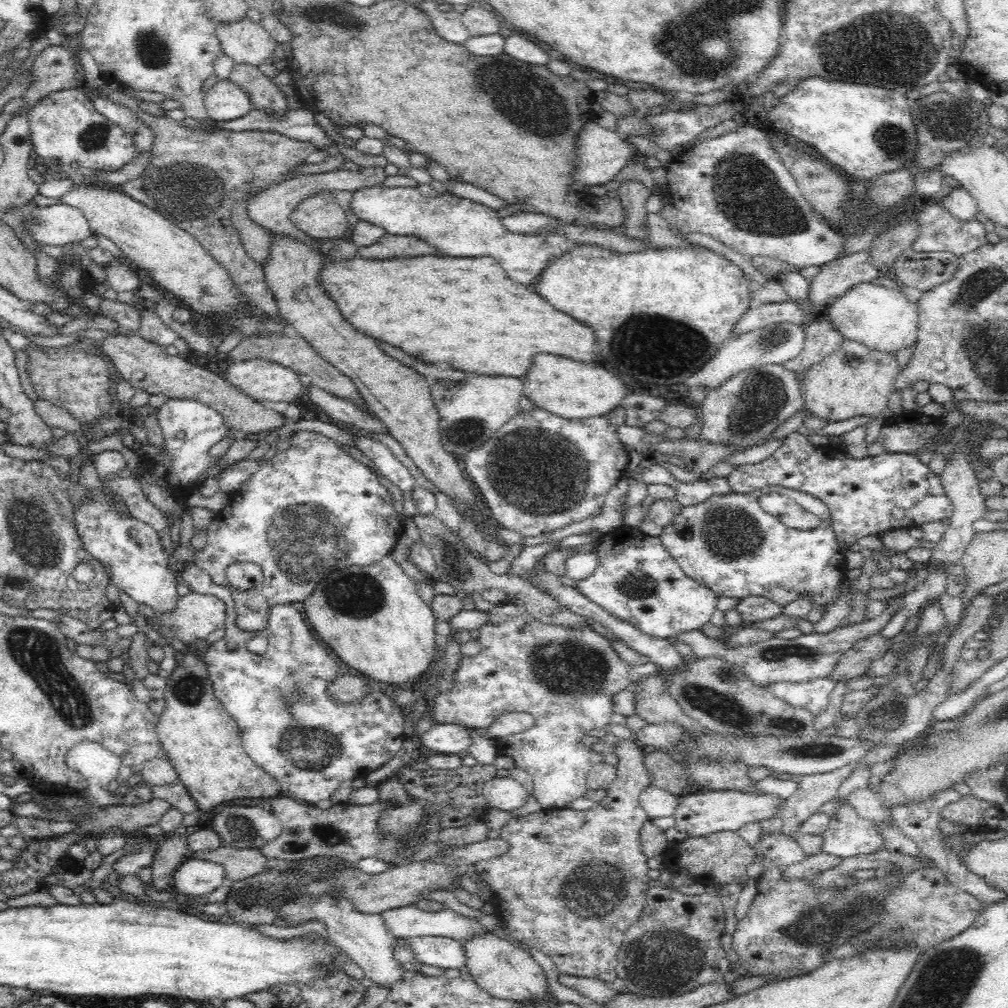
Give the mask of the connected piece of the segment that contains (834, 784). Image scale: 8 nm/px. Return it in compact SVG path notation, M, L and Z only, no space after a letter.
M857 762L829 773L805 775L802 781L798 782L798 792L784 800L784 810L780 811L784 833L796 833L798 826L804 823L809 815L816 813L823 804L834 799L839 787L856 766Z

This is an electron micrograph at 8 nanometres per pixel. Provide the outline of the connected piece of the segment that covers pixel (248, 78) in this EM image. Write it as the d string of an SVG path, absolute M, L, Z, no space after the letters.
M235 63L229 79L248 94L252 108L280 117L289 109L287 97L258 67Z

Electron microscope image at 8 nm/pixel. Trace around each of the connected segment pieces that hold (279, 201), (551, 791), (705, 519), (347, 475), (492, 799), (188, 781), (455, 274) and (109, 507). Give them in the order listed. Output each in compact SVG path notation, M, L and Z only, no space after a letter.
M359 166L358 170L336 169L330 172L305 174L297 177L290 177L276 182L272 186L257 193L254 198L249 200L247 213L250 220L268 229L272 234L290 235L300 241L310 242L312 239L308 234L303 233L291 222L290 213L298 206L300 201L313 194L333 193L335 190L360 190L376 185L382 185L390 175L386 174L384 167L378 166Z
M509 599L507 602L498 603L492 610L489 611L489 621L479 628L480 635L477 641L481 644L480 654L476 656L464 656L461 654L458 665L454 672L450 674L452 687L447 688L444 692L440 690L434 698L434 703L430 706L430 713L432 714L436 723L450 724L456 723L466 726L468 729L476 728L488 728L497 718L500 718L502 714L508 712L527 712L534 717L534 726L524 730L524 732L517 732L514 735L510 735L497 740L497 746L501 751L516 751L520 752L516 756L518 767L528 772L532 779L534 779L534 792L533 796L536 801L540 803L542 809L562 809L568 807L573 801L584 798L585 793L588 792L587 775L589 771L598 763L604 761L604 756L596 753L592 748L586 747L581 738L589 734L592 730L604 729L607 724L610 723L610 716L614 714L612 696L620 690L624 690L629 687L631 682L631 676L629 673L629 664L622 661L616 651L612 649L610 641L606 637L595 632L590 627L584 627L583 629L566 628L558 625L551 625L543 623L538 619L532 618L528 611L522 606L515 603L514 600Z
M764 486L742 494L730 491L682 507L680 514L674 516L674 520L659 534L662 544L689 578L694 579L697 584L707 586L720 597L732 596L741 599L758 595L786 606L796 596L809 594L814 607L834 602L840 596L840 582L850 573L844 561L845 552L836 543L837 536L830 524L827 506L819 498L806 492L777 488L778 493L794 500L801 507L814 509L821 518L820 526L816 526L814 530L790 528L760 506L759 498L769 490L768 486Z
M302 430L302 432L296 432L290 436L289 443L290 448L288 450L278 451L254 476L250 477L250 480L244 482L238 490L229 493L228 503L224 508L215 513L215 517L205 532L207 537L206 544L195 552L194 562L202 570L206 570L206 573L210 574L214 583L223 585L224 587L230 587L228 576L226 575L226 568L230 562L252 562L262 569L263 580L258 586L250 587L248 590L230 587L235 598L235 609L237 610L236 624L242 630L262 630L262 628L266 628L269 619L268 608L272 604L302 602L316 588L318 582L322 578L329 576L333 570L344 568L348 564L366 566L366 564L378 562L380 558L384 558L386 554L392 552L392 549L397 544L396 540L398 539L399 533L403 530L403 523L400 523L400 519L397 518L394 507L392 506L390 492L380 484L370 467L364 465L350 454L342 452L338 444L322 434Z
M492 777L483 786L483 796L491 808L511 811L526 804L529 794L524 786L512 778Z
M184 649L180 662L176 661L176 668L164 681L165 707L157 714L157 735L170 765L190 791L190 797L198 803L198 809L212 812L218 804L236 798L272 800L279 796L278 781L262 771L244 750L238 723L215 695L203 656Z
M442 254L438 255L424 255L419 257L408 258L391 258L386 260L374 260L365 259L362 257L354 257L350 260L341 260L324 262L324 268L319 272L319 281L322 285L322 289L328 292L330 299L338 305L338 309L342 311L342 317L354 326L354 329L366 332L368 336L375 340L383 340L408 352L412 358L422 358L430 364L436 364L436 362L446 362L450 364L452 368L458 368L458 370L466 370L466 373L486 374L486 376L522 376L528 372L530 364L532 364L532 358L540 352L546 352L546 354L558 354L558 356L566 356L566 358L572 358L572 360L578 360L578 362L596 362L596 352L594 352L594 346L596 346L596 336L594 336L594 330L586 328L582 322L570 318L568 314L562 314L560 310L554 310L554 306L550 306L538 292L533 290L531 286L522 286L522 284L516 284L508 278L508 273L494 260L492 257L478 256L472 258L456 258Z
M94 495L93 500L84 504L75 504L77 511L75 512L75 525L78 531L80 540L84 548L93 554L96 561L100 561L106 568L109 575L112 575L111 581L116 584L116 587L122 588L128 593L130 598L134 598L137 603L147 604L158 613L169 613L176 606L178 593L176 586L179 581L178 575L171 574L168 570L168 556L172 549L167 547L162 549L158 541L158 531L152 529L146 522L142 522L130 515L118 515L114 500L110 495Z

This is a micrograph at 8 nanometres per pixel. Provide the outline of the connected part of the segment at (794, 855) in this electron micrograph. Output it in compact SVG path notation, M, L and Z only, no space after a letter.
M781 832L766 834L754 848L756 853L762 853L766 860L770 860L781 869L796 864L808 856L797 841L783 836Z

